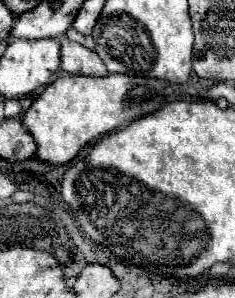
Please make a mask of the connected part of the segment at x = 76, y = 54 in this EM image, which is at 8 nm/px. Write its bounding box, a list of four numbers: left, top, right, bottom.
[60,38,108,76]

